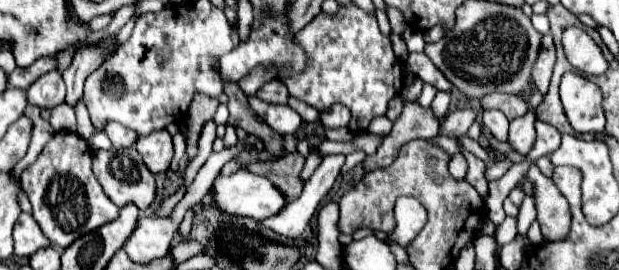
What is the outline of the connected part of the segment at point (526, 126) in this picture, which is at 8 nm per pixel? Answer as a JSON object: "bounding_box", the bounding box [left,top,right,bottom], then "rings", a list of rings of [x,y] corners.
{"bounding_box":[508,108,536,156],"rings":[[[530,108],[530,112],[526,112],[526,116],[520,116],[518,120],[510,122],[508,144],[512,144],[512,148],[522,156],[526,156],[530,152],[530,148],[534,146],[534,122],[536,122],[534,108]]]}

